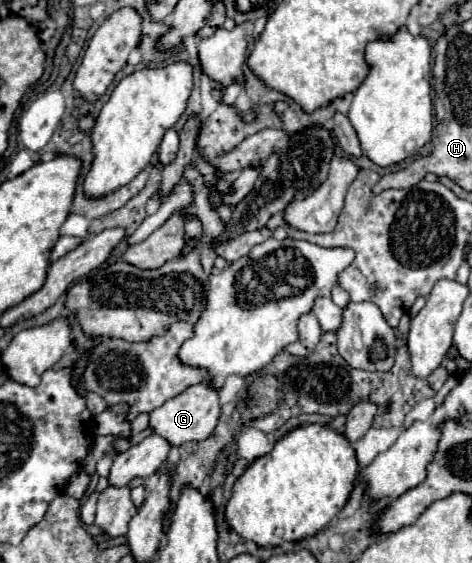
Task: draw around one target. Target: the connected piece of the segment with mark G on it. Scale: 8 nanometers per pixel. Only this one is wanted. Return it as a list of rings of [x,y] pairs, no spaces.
[[[200,382],[196,386],[186,388],[182,394],[170,398],[166,404],[150,412],[150,426],[162,438],[166,438],[172,446],[180,446],[186,440],[206,440],[220,420],[220,402],[218,392],[210,388],[210,384]]]

